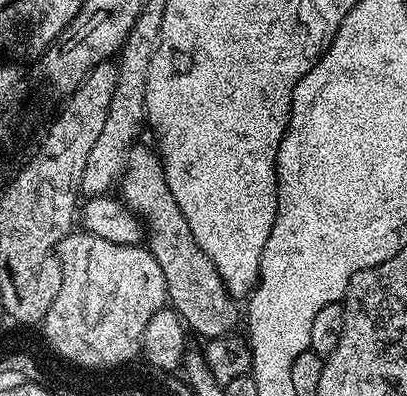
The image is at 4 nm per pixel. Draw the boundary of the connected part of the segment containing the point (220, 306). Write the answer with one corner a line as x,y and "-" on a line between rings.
136,144
129,150
118,181
119,197
140,219
146,231
146,249
152,253
154,260
158,260
162,276
166,276
168,302
171,309
184,319
185,327
193,335
201,334
201,339
204,340
231,334
237,329
239,322
241,325
241,307
240,310
236,307
239,306
237,299
225,288
222,276
218,276
214,260
210,260
210,256
206,256
206,252
198,248
198,240
194,240
194,232
190,232
190,224
186,224
186,216
182,216
178,200
174,200
166,184
164,164
159,153
149,146

